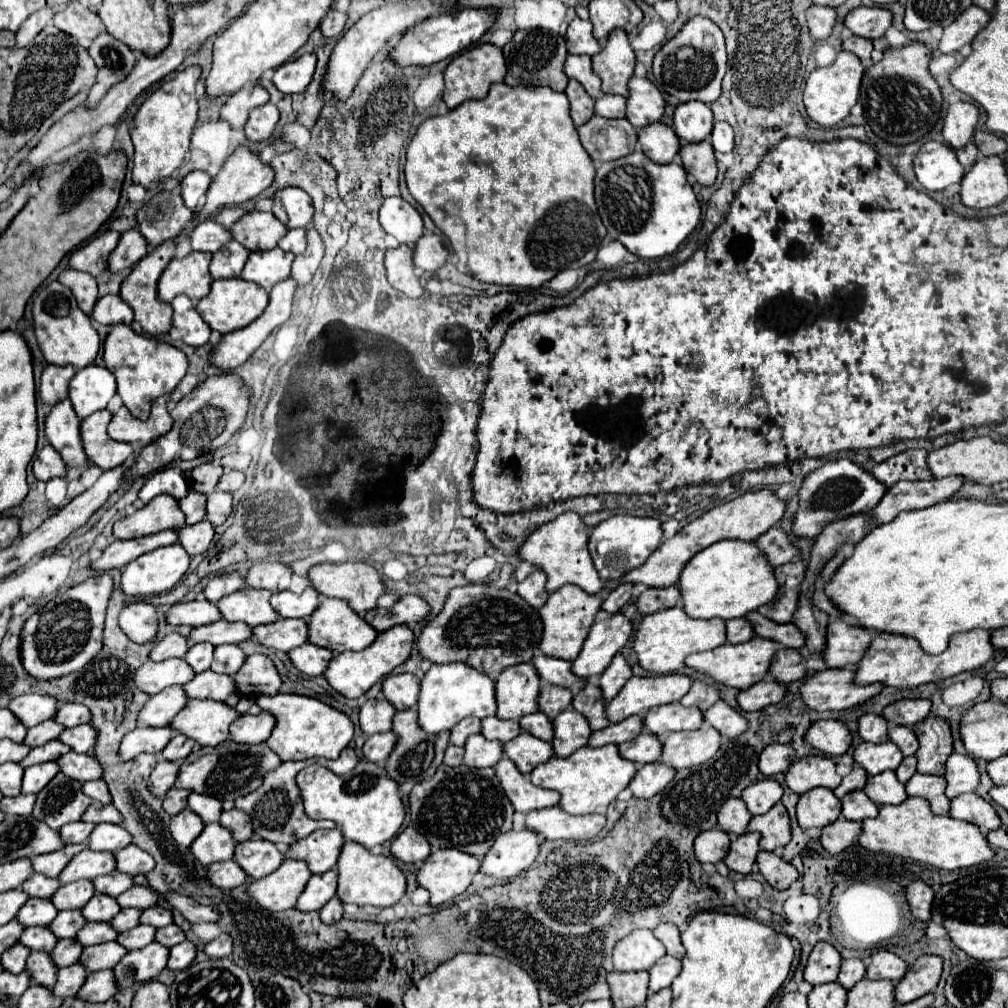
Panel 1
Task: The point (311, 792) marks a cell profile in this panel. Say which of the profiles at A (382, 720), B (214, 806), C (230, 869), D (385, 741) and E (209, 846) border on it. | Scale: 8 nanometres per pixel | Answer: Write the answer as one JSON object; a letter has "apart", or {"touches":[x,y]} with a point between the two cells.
{"A":"apart","B":"apart","C":"apart","D":{"touches":[371,760]},"E":"apart"}

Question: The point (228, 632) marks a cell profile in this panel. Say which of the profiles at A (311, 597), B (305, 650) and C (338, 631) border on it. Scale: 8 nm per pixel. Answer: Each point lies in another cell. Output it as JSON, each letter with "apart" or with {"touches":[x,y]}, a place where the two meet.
{"A":"apart","B":"apart","C":"apart"}

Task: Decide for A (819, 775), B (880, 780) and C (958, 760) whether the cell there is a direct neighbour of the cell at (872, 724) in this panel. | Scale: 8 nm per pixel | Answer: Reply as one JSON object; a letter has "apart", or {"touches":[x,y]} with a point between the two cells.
{"A":"apart","B":"apart","C":"apart"}

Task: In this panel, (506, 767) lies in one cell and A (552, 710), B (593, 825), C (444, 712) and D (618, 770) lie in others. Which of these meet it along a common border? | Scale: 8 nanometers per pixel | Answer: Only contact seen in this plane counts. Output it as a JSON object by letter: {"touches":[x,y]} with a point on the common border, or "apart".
{"A":"apart","B":{"touches":[542,808]},"C":"apart","D":{"touches":[546,788]}}

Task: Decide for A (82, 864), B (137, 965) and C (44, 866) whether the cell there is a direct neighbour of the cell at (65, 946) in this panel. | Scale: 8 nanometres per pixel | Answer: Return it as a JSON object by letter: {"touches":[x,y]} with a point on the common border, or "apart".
{"A":"apart","B":"apart","C":"apart"}

